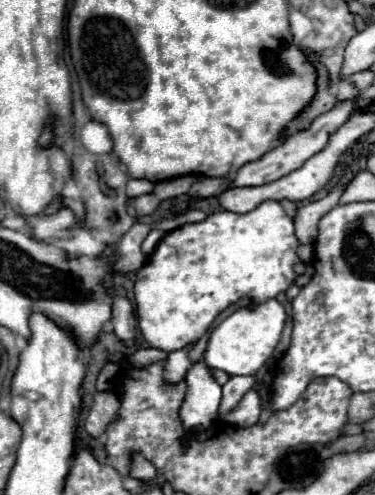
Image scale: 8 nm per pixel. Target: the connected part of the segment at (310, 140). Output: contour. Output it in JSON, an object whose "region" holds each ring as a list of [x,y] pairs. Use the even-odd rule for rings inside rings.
{"region":[[[357,98],[337,102],[329,112],[321,114],[319,118],[315,118],[309,130],[299,132],[299,134],[287,138],[285,142],[281,142],[279,146],[275,146],[273,150],[269,150],[265,156],[261,156],[257,162],[249,162],[249,164],[241,166],[241,170],[237,172],[237,176],[229,182],[229,188],[235,188],[235,186],[263,186],[263,184],[275,182],[275,180],[279,180],[279,178],[291,174],[293,170],[301,168],[301,166],[305,164],[305,160],[309,160],[311,156],[319,154],[319,152],[327,146],[329,138],[349,120],[349,116],[351,116],[353,110],[355,110],[355,102],[357,102]]]}

